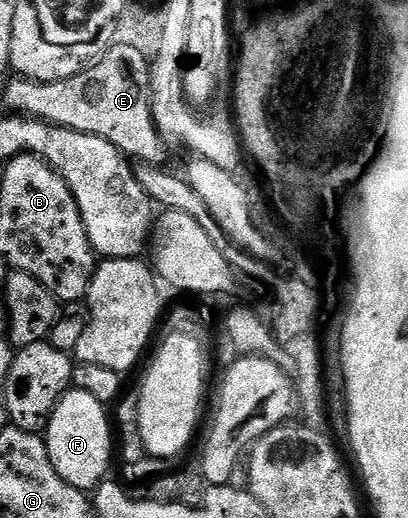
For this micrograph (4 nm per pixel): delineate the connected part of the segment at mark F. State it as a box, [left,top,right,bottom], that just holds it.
[46,389,114,493]

